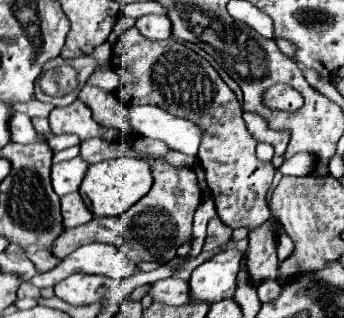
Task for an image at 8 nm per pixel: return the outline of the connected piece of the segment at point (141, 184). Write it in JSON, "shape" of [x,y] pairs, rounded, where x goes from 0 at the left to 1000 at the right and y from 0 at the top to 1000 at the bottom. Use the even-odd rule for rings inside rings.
{"shape":[[[349,494],[320,506],[291,506],[262,519],[250,538],[250,557],[233,582],[233,613],[262,632],[262,657],[285,682],[343,682],[372,651],[401,638],[442,588],[448,557],[436,513],[424,500],[390,500],[390,494]]]}

